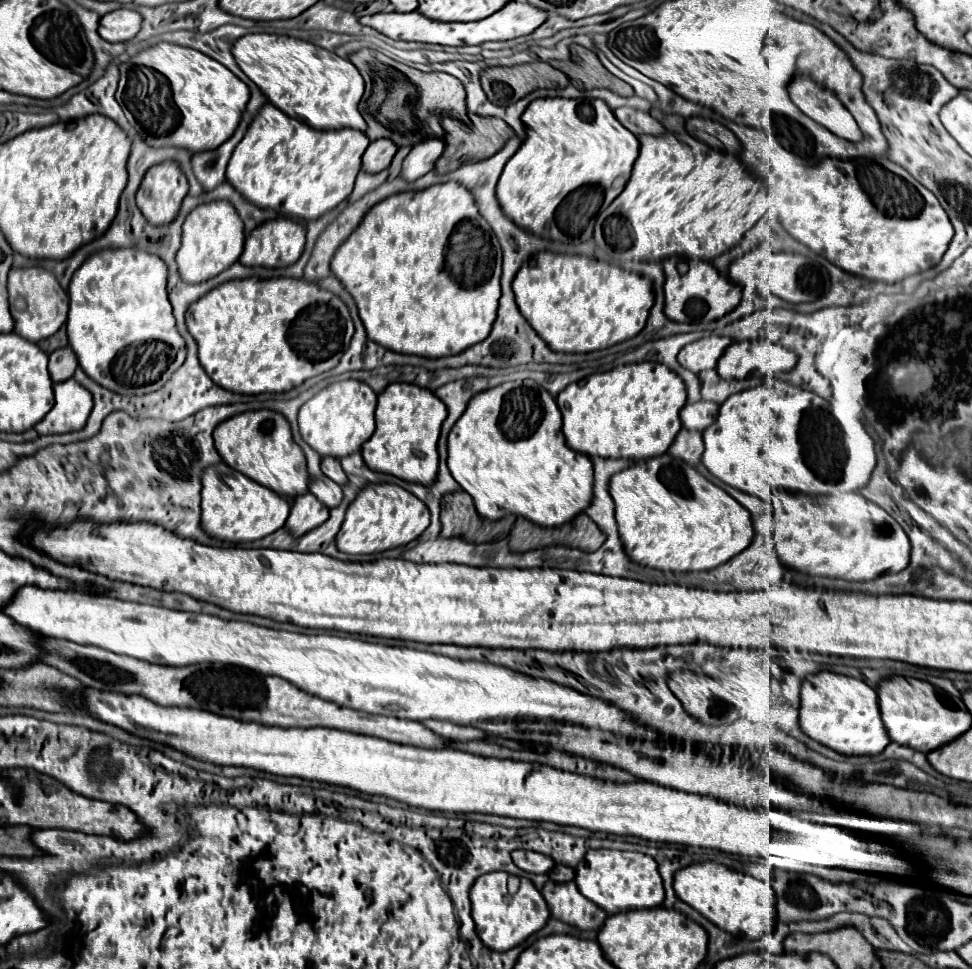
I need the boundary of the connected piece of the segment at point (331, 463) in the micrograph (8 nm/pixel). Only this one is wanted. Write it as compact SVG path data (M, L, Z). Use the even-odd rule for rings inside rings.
M324 458L322 460L322 472L340 486L344 486L348 482L348 478L346 478L346 474L344 474L344 470L336 458Z

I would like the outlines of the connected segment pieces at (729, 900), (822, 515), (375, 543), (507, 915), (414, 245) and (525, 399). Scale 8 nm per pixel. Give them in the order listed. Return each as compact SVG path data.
M700 862L678 870L674 890L682 902L696 908L712 924L746 940L758 940L776 920L774 888L768 882L730 870L718 862Z
M776 490L772 502L776 552L788 568L810 576L868 582L882 574L902 572L910 564L910 540L902 526L858 492L810 496Z
M368 484L346 510L346 520L336 536L336 548L344 554L376 554L406 546L430 524L428 508L410 492L396 484Z
M506 872L482 874L470 892L476 934L490 950L510 950L510 948L522 944L530 934L538 932L550 918L548 904L542 898L540 890L536 890L532 880L522 878L518 892L510 894L506 888L508 878L510 878L510 874L506 874Z
M446 182L418 192L394 194L378 202L336 250L330 270L352 294L370 340L384 348L392 348L392 352L442 358L460 354L488 338L500 298L502 250L498 246L500 244L488 222L480 216L472 194L456 182Z
M534 380L504 382L496 388L476 394L466 412L448 434L448 470L452 478L466 490L478 514L486 520L498 520L498 508L506 514L524 516L538 526L562 526L584 512L592 500L592 462L584 454L576 454L566 446L562 434L562 414L556 400Z

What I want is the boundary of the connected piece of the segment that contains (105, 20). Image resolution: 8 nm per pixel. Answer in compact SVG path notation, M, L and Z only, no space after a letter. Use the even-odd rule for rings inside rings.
M120 8L100 18L100 36L108 42L128 42L142 28L142 16L136 10Z

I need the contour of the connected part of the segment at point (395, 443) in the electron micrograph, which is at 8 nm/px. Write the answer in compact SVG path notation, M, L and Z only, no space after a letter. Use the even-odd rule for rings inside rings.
M390 384L378 396L376 408L376 432L362 446L364 464L374 472L392 474L400 480L430 486L438 472L438 452L436 442L440 436L440 426L446 418L446 406L430 390L416 384Z

